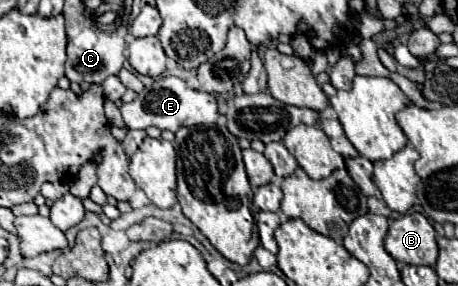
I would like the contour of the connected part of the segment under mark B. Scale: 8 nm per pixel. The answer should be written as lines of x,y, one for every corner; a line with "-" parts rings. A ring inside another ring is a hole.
419,212
403,214
393,220
383,244
385,250
403,264
433,266
437,260
435,230

